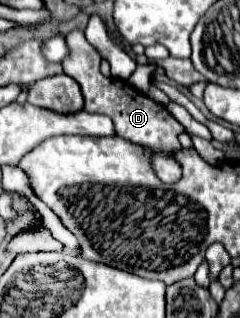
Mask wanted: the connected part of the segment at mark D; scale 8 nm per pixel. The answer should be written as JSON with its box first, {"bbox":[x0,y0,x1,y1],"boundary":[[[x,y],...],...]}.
{"bbox":[62,30,184,184],"boundary":[[[72,30],[66,36],[66,40],[68,40],[68,48],[72,48],[72,56],[68,56],[68,60],[64,60],[62,68],[64,68],[64,74],[68,74],[70,78],[74,78],[80,84],[82,94],[84,94],[84,110],[110,116],[116,124],[116,132],[120,138],[150,146],[156,152],[154,168],[156,168],[156,174],[160,176],[160,180],[166,180],[168,184],[178,182],[182,178],[182,168],[172,158],[172,152],[180,148],[178,134],[184,132],[184,126],[162,104],[156,104],[154,100],[150,100],[136,88],[132,88],[128,82],[102,76],[100,54],[86,40],[84,30]]]}

